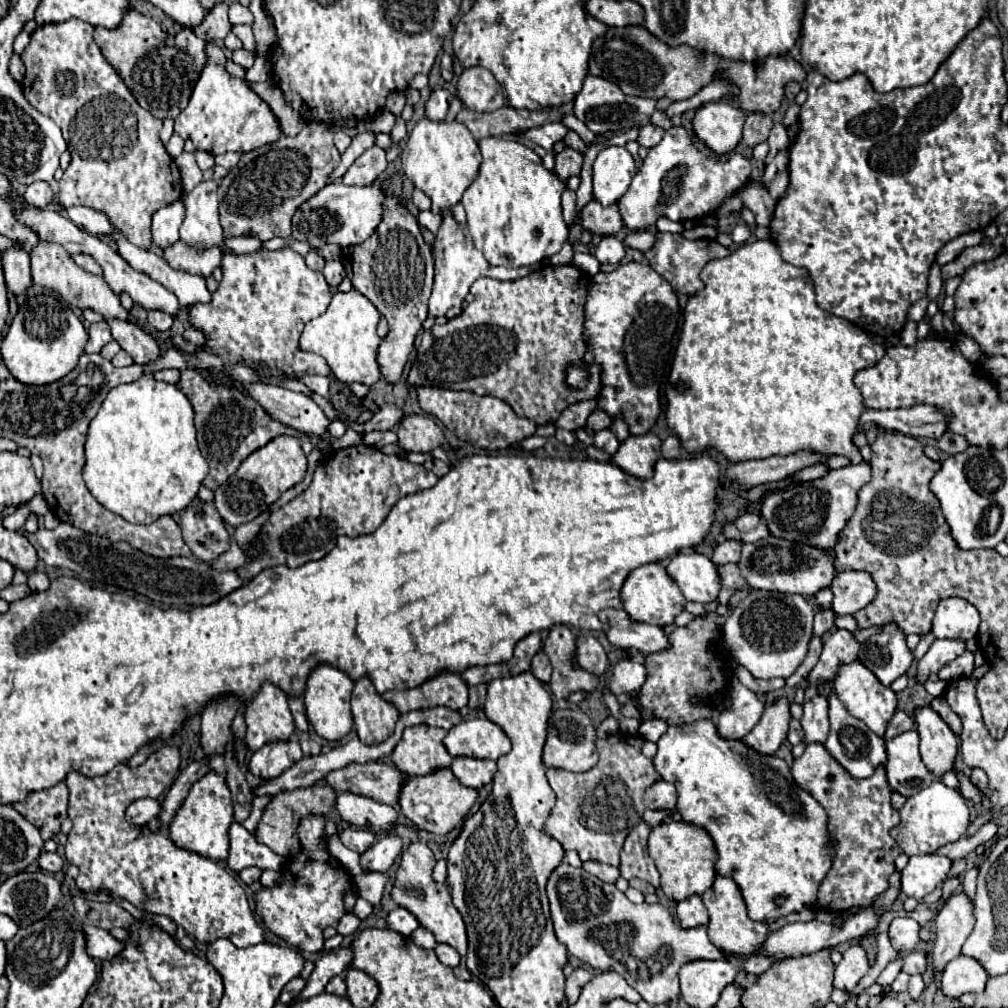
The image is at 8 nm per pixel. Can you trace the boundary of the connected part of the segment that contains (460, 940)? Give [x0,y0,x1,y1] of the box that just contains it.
[390,841,468,957]

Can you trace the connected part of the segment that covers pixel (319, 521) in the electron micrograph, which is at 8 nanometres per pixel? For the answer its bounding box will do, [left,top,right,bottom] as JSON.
[236,445,438,581]

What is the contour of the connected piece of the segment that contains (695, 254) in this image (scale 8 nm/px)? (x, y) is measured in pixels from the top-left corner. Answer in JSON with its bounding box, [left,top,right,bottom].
[644,231,730,297]

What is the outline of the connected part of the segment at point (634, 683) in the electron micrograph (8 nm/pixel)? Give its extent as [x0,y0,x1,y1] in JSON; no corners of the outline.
[608,659,646,695]

